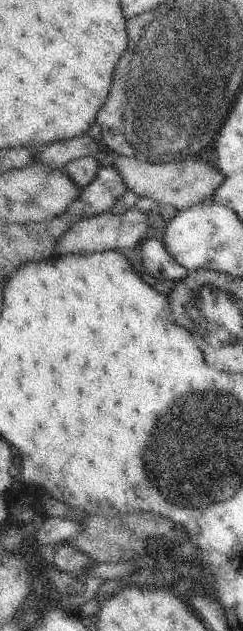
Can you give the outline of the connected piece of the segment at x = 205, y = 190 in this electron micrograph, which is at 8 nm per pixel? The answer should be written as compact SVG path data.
M207 154L205 158L190 158L181 162L159 164L120 156L114 166L125 176L131 191L142 197L152 198L158 203L172 204L182 211L205 200L211 200L215 190L223 184L223 174L216 168L210 156L211 154Z

